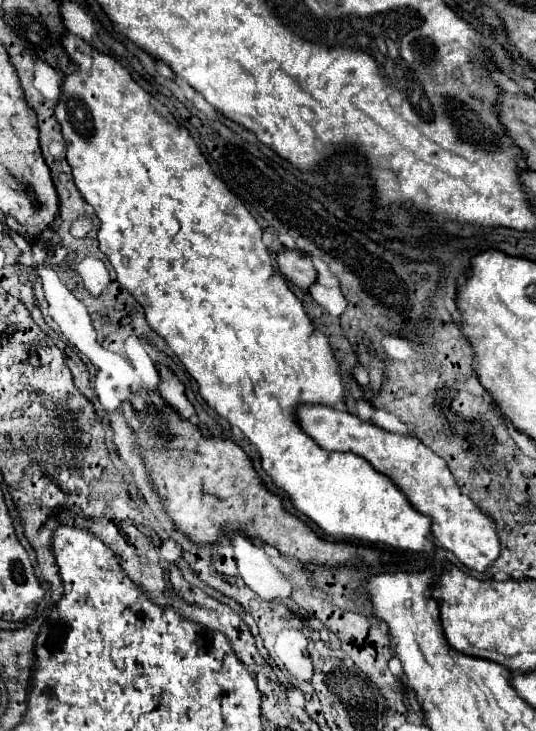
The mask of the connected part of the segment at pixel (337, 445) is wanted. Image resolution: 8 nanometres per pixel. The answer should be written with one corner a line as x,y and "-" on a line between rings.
303,405
297,411
297,419
299,425
303,425
303,431
309,433
327,451
351,451
367,459
379,473
391,477
399,485
399,489
409,497
415,509
431,517
431,529
437,543
443,549
455,553
455,557
467,569
483,573
499,557
501,543
497,537
495,521
487,513
483,513
471,501
471,497
461,493
447,463
429,447
425,447
419,439
387,433
381,427
361,421
359,417
337,407

